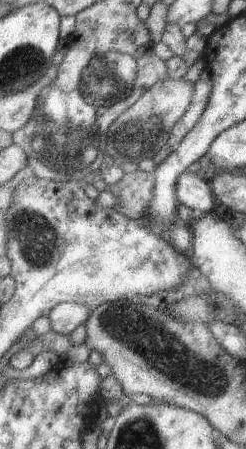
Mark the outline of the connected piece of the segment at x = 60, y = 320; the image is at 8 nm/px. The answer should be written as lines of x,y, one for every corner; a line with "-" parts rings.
60,302
51,307
47,313
50,329
55,334
68,336
69,333
83,324
90,309
74,302

